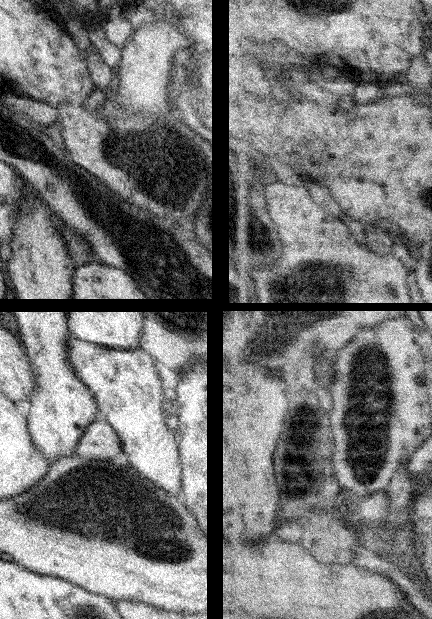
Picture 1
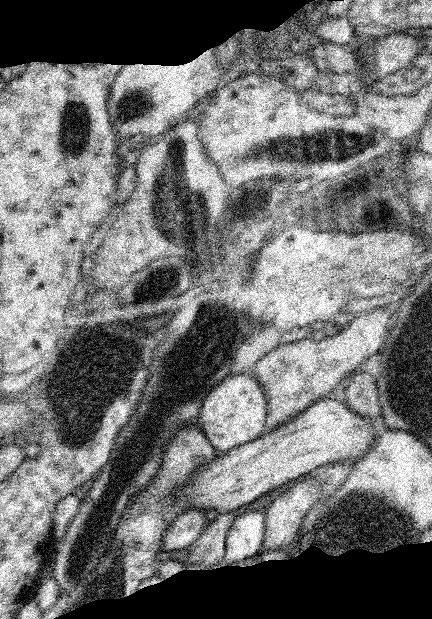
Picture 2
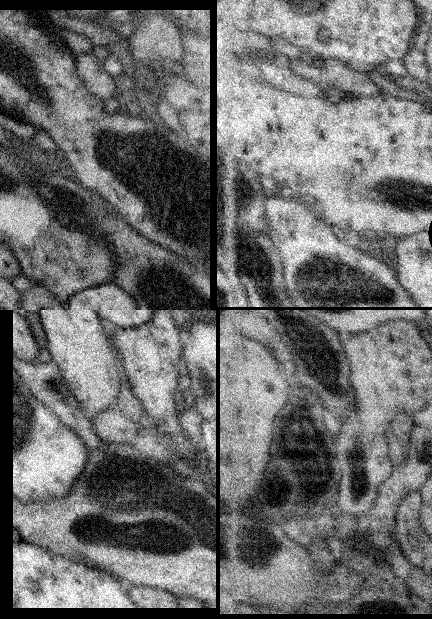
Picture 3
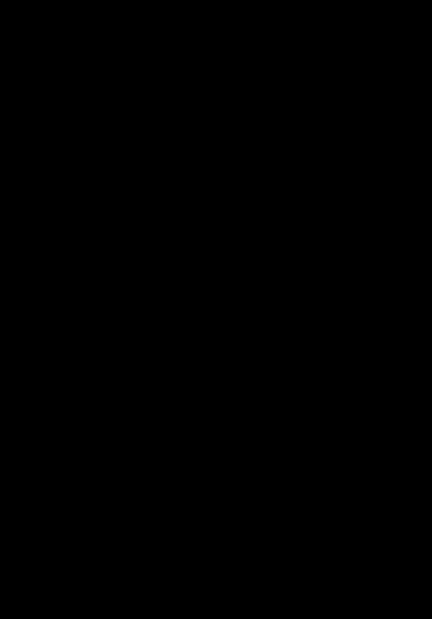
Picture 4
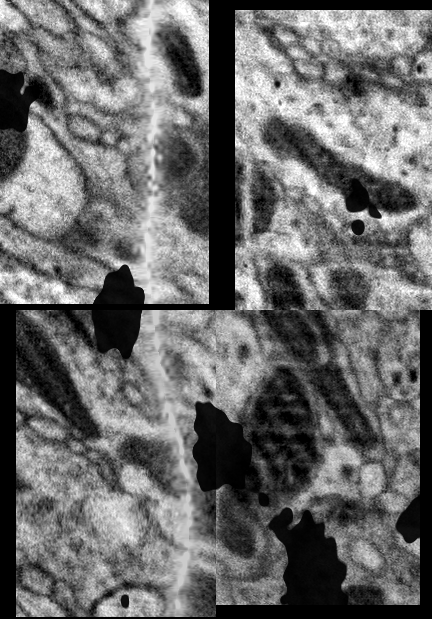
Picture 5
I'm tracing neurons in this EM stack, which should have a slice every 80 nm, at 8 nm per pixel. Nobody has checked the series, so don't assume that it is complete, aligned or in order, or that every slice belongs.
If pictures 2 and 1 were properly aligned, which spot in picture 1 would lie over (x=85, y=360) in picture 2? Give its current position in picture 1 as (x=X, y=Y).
(x=184, y=161)

